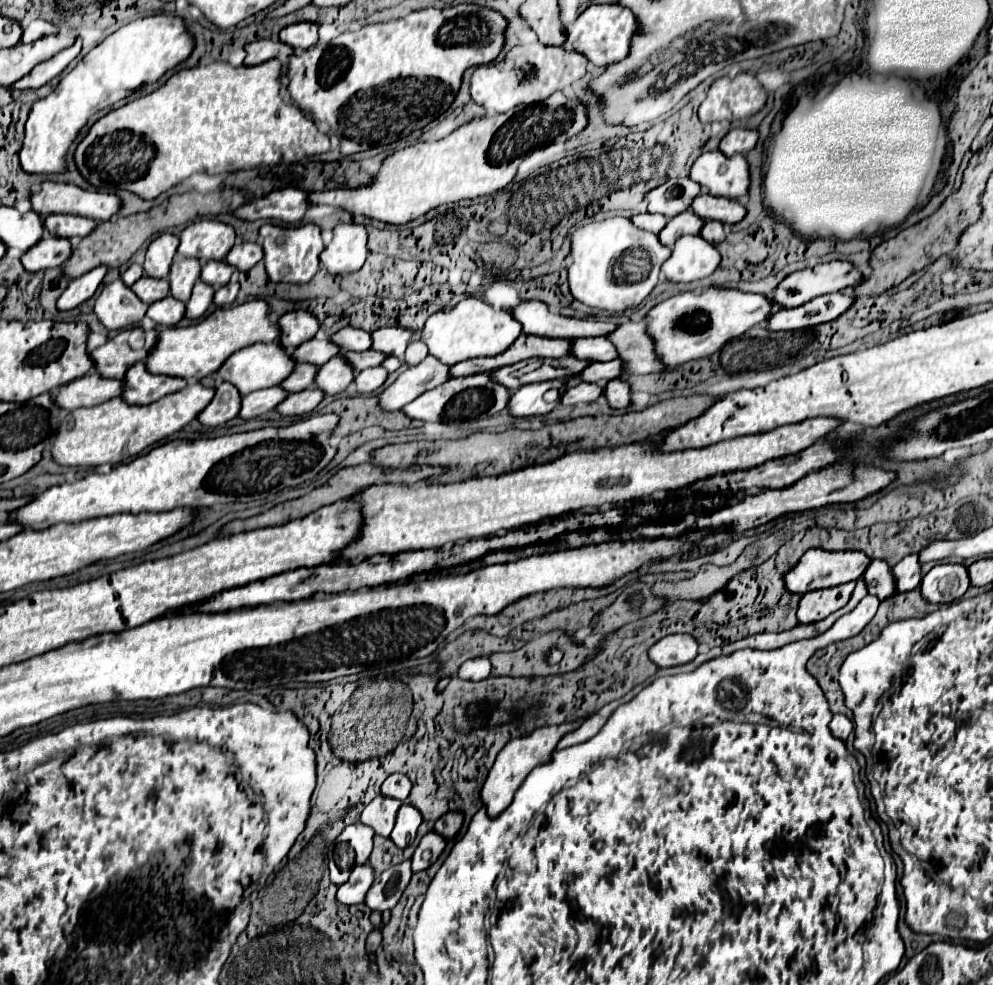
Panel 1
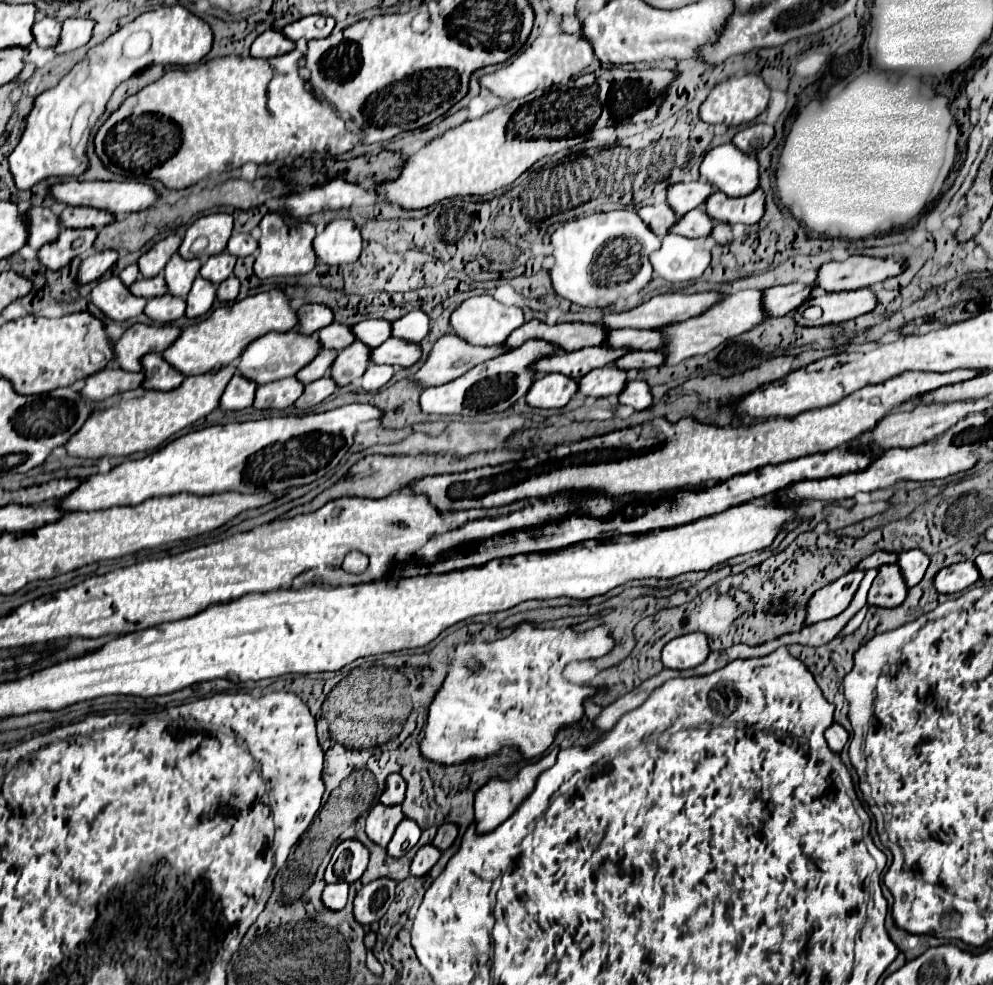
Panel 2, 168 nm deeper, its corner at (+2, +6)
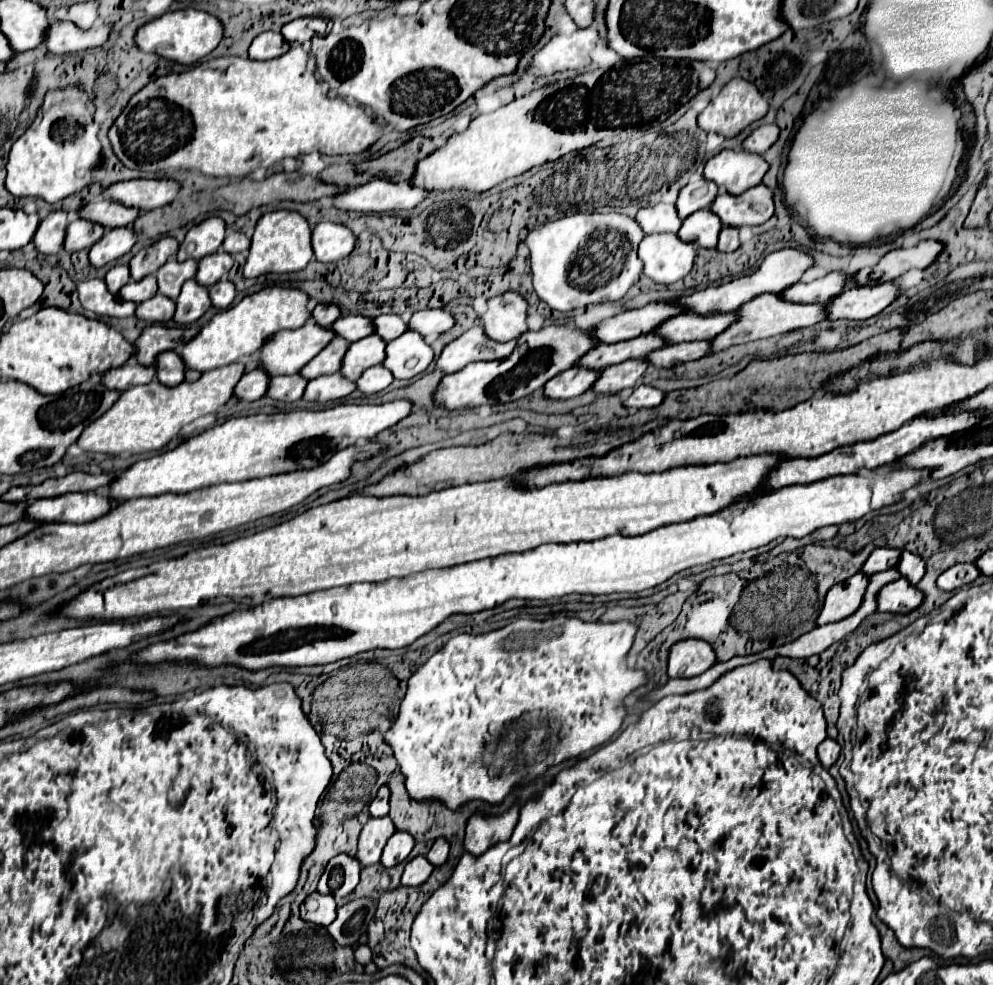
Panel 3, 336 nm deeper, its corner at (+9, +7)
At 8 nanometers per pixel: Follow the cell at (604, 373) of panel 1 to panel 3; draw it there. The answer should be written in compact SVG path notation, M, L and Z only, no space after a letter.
M689 341L689 343L677 343L677 345L671 343L671 345L665 345L665 349L657 349L657 353L649 357L649 363L657 367L673 367L679 363L697 361L709 353L711 353L709 341Z

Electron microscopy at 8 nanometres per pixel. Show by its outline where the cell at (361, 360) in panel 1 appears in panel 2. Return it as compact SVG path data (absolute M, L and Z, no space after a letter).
M388 338L384 344L370 350L370 362L412 366L420 358L420 354L422 354L420 344L410 344L398 338Z

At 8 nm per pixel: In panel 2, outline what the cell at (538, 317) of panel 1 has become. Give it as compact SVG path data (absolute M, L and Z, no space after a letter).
M702 292L702 294L660 294L652 296L648 302L642 302L640 306L616 312L616 314L604 314L600 324L616 330L616 328L658 328L668 322L678 322L692 318L696 314L702 314L708 306L720 302L724 296L714 292Z

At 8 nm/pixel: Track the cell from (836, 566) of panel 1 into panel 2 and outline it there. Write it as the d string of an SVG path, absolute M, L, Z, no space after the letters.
M874 552L870 556L866 556L864 560L860 560L856 564L856 570L868 570L868 568L878 568L882 564L890 564L890 562L896 562L896 554L892 552Z

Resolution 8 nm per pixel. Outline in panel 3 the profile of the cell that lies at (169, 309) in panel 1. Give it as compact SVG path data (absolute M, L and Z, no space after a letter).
M155 295L153 299L147 299L145 303L137 305L137 319L141 321L149 321L149 323L165 323L169 319L173 319L175 313L175 301L171 301L165 295Z

